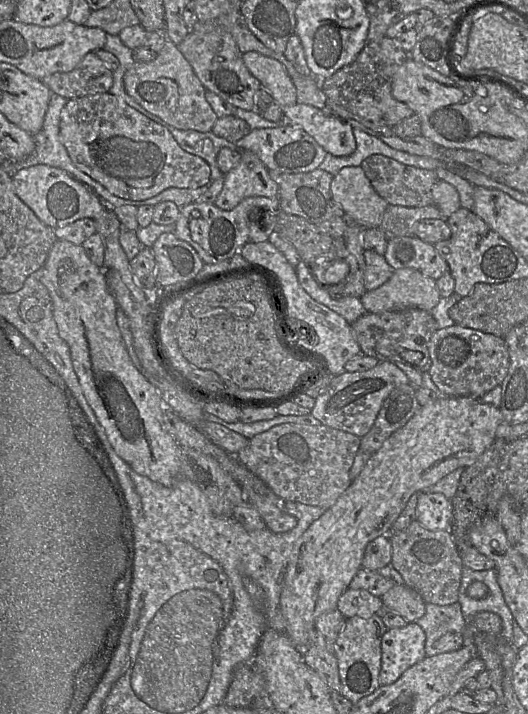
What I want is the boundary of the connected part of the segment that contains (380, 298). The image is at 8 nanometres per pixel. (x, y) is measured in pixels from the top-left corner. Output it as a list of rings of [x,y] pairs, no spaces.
[[[413,268],[394,269],[391,278],[378,288],[366,291],[360,300],[368,313],[419,308],[431,311],[439,302],[436,280]]]

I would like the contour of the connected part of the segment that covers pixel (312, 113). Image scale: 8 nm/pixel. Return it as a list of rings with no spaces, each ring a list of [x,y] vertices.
[[[296,103],[284,107],[287,123],[301,127],[327,153],[333,156],[349,156],[356,150],[353,128],[345,121],[310,105]]]

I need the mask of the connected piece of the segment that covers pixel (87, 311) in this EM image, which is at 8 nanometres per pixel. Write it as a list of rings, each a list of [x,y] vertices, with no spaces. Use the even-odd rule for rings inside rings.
[[[56,239],[43,265],[42,283],[47,288],[59,336],[71,352],[74,371],[88,404],[104,428],[115,453],[139,475],[164,486],[181,476],[181,446],[164,428],[164,403],[158,390],[134,366],[116,321],[118,305],[110,292],[102,268],[86,255],[82,245]]]

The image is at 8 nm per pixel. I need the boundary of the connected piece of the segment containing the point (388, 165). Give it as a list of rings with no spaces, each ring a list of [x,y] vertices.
[[[380,154],[367,157],[361,167],[375,191],[389,205],[423,207],[433,204],[432,186],[438,180],[435,171],[405,165]]]

